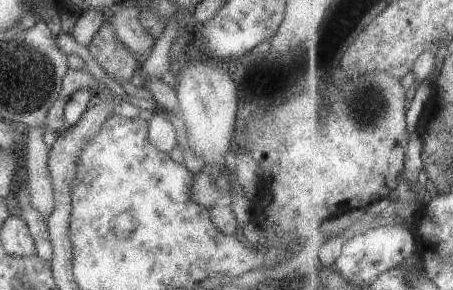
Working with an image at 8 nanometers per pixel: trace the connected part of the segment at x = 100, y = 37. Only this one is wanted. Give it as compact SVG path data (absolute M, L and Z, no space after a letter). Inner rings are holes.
M104 21L99 27L88 49L109 78L131 80L135 70L141 67L141 59L121 39L117 39L110 21Z

